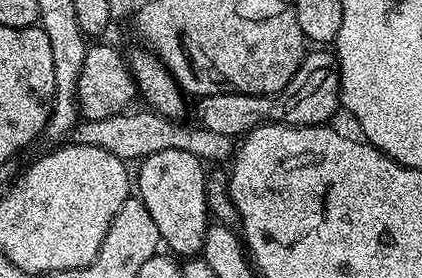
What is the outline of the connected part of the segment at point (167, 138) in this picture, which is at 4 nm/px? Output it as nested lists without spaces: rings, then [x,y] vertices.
[[[149,109],[143,111],[126,111],[113,117],[103,119],[82,120],[71,130],[70,142],[81,145],[93,145],[94,148],[105,149],[118,159],[134,161],[144,159],[154,152],[164,149],[181,149],[193,153],[204,161],[230,162],[234,158],[235,141],[227,134],[205,130],[198,125],[187,127],[176,120],[170,120]]]

